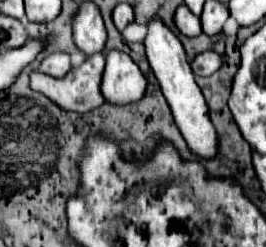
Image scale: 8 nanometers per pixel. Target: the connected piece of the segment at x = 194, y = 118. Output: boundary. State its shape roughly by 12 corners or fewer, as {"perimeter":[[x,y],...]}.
{"perimeter":[[160,16],[144,40],[168,106],[190,150],[218,146],[208,106],[182,42]]}

